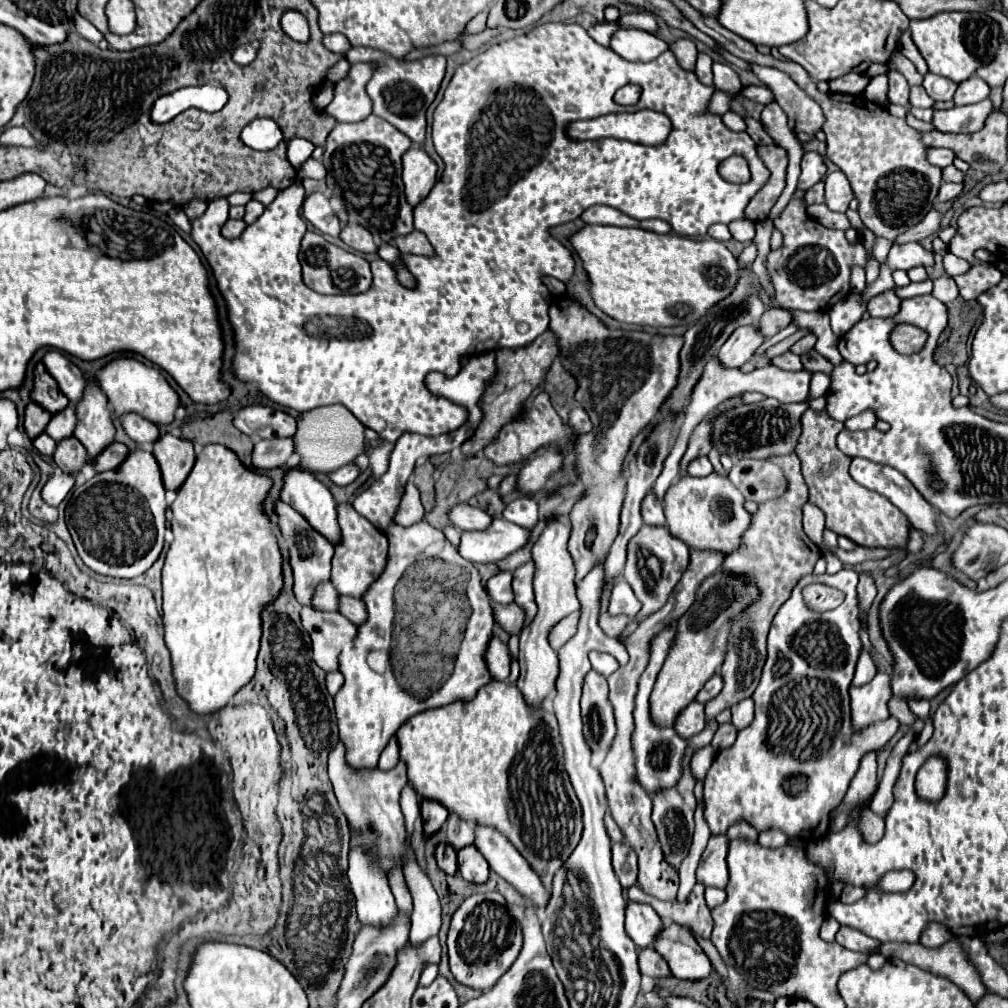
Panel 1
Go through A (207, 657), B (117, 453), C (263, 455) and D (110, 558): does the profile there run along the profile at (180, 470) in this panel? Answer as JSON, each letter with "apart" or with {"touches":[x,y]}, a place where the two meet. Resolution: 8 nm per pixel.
{"A":{"touches":[190,471]},"B":"apart","C":"apart","D":{"touches":[158,467]}}

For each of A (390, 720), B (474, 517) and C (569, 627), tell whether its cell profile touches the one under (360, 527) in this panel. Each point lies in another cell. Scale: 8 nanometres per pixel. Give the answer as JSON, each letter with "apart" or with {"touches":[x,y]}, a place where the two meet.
{"A":{"touches":[383,569]},"B":"apart","C":"apart"}

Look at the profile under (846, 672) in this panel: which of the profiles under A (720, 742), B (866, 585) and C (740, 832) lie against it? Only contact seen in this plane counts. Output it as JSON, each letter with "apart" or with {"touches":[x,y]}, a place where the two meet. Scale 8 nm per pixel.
{"A":{"touches":[729,745]},"B":{"touches":[857,595]},"C":{"touches":[746,823]}}

